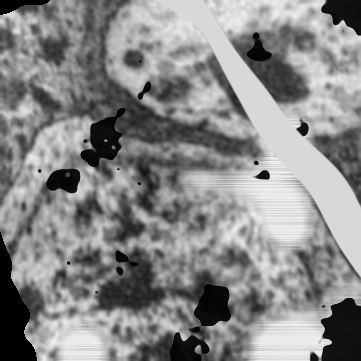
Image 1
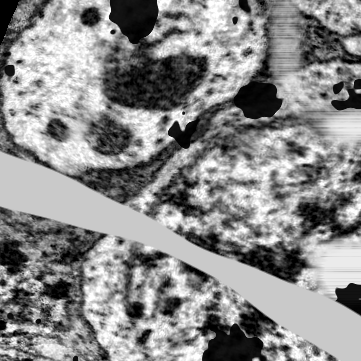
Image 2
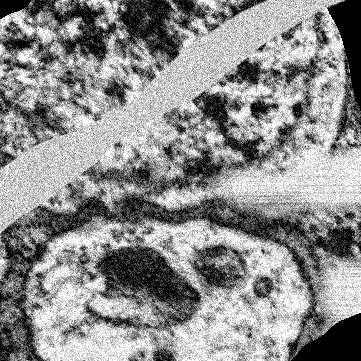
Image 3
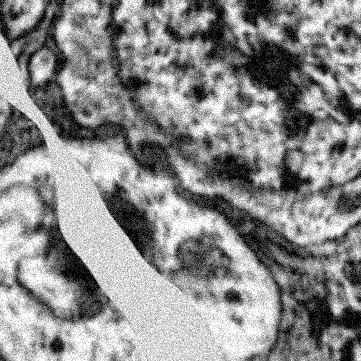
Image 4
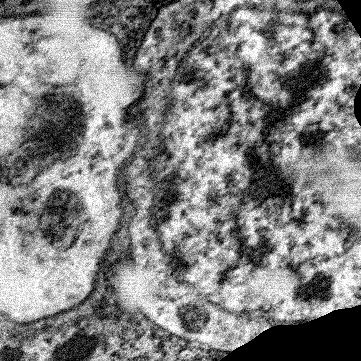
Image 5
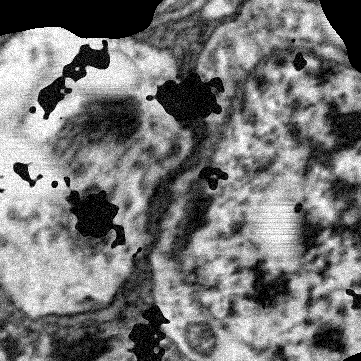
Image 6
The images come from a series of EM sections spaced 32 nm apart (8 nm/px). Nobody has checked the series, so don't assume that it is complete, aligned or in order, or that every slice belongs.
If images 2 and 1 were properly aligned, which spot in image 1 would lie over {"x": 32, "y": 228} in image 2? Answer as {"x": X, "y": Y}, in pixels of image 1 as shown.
{"x": 86, "y": 65}

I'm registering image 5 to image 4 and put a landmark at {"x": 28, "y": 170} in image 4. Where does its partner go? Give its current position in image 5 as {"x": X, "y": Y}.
{"x": 86, "y": 45}

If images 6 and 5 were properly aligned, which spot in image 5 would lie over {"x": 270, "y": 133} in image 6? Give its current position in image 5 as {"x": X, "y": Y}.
{"x": 223, "y": 96}

